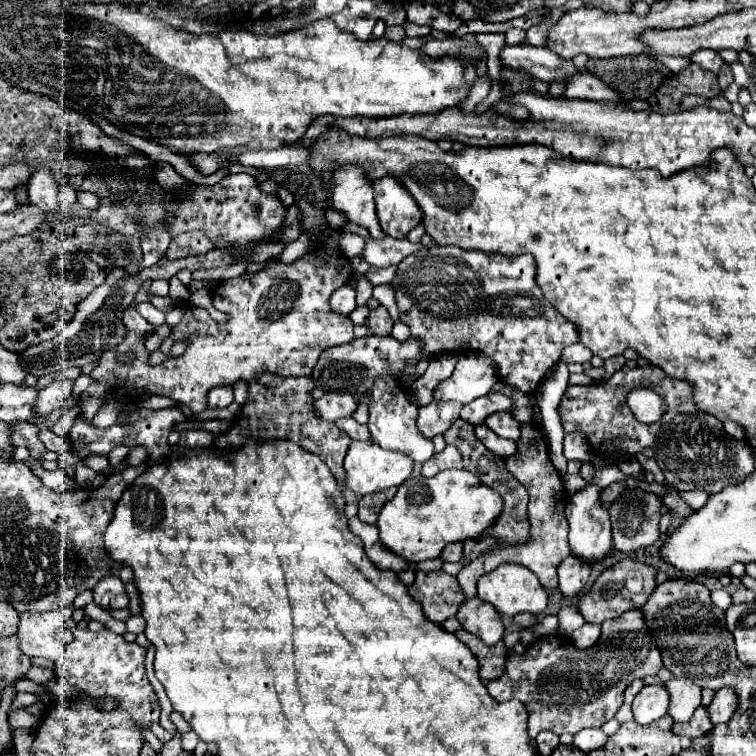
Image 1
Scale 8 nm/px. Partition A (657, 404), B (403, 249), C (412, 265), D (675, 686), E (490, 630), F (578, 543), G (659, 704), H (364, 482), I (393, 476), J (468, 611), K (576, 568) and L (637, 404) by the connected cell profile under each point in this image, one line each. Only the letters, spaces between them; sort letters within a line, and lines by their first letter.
A L
B
C
D
E J
F
G
H I
K

